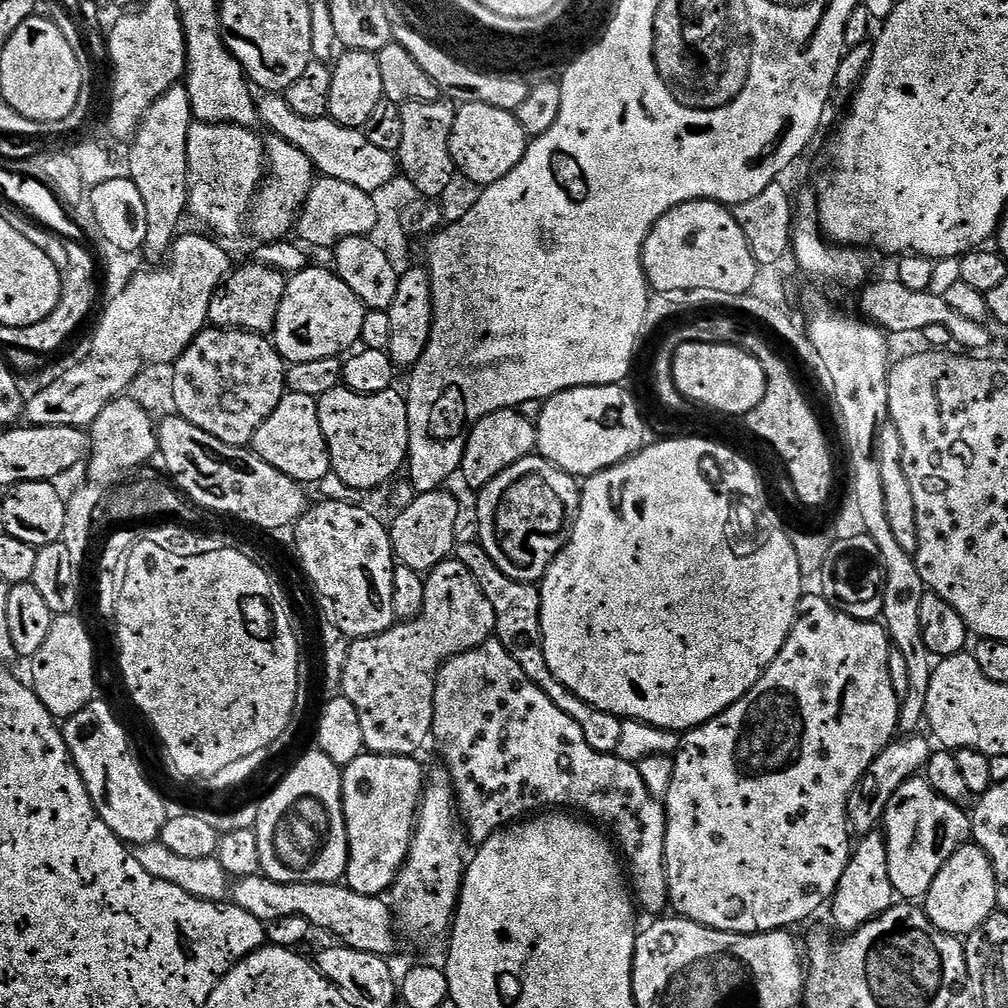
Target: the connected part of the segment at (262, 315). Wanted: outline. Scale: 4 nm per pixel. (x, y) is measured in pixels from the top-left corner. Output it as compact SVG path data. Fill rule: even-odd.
M251 262L233 267L216 293L210 298L208 324L218 328L238 328L242 332L268 334L275 329L278 306L282 306L285 273L265 264Z

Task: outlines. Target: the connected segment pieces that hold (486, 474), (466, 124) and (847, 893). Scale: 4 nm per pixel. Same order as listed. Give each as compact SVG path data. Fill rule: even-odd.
M505 410L491 412L482 418L468 433L466 450L460 463L459 475L473 490L484 488L498 474L512 468L519 460L533 455L537 451L536 426L530 419L527 420L520 410Z
M462 104L457 107L454 130L450 134L450 154L457 169L472 168L476 176L482 175L484 168L493 168L496 174L509 172L514 165L522 162L529 143L529 136L513 113L485 104Z
M869 834L855 845L848 869L836 887L836 894L830 901L832 920L841 928L841 933L851 934L874 917L881 916L894 903L894 893L888 869L888 845L883 835Z

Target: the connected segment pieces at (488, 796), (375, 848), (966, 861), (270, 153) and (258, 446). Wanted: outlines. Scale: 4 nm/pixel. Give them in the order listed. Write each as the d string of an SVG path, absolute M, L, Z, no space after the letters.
M493 638L471 648L461 656L448 660L440 669L436 677L432 740L440 747L440 756L448 767L446 776L459 815L468 819L466 832L469 837L472 835L476 842L489 840L495 832L545 810L571 810L583 814L589 821L607 829L610 836L612 831L611 839L619 855L623 859L625 856L632 867L630 888L635 903L640 905L641 902L654 902L654 914L658 914L662 892L668 892L664 861L668 829L665 805L652 795L635 763L623 760L620 754L596 752L590 742L586 742L582 726L578 726L578 722L574 722L570 714L562 714L562 710L558 710L558 706L554 706L554 702L546 698L542 689L530 682L530 678L526 678L522 666L514 662L511 652L499 640Z
M362 754L343 769L344 821L348 835L346 884L358 894L383 897L408 860L426 787L418 761L411 756Z
M975 842L964 844L949 858L946 866L942 866L942 870L938 870L938 878L934 878L927 896L923 897L922 907L928 913L930 922L934 927L943 932L949 932L957 938L967 937L969 932L973 932L975 928L982 926L982 922L986 922L986 918L998 908L996 903L996 875L988 855Z
M269 135L264 140L266 172L250 209L250 232L260 242L275 242L285 239L288 231L298 224L298 213L307 204L312 189L316 187L318 171L310 158L281 136Z
M285 391L270 418L266 418L266 422L262 422L262 426L258 426L258 430L252 435L250 445L256 455L274 466L274 470L282 470L282 474L305 486L326 479L332 472L326 438L322 434L322 422L318 422L316 401L317 397L310 394Z

